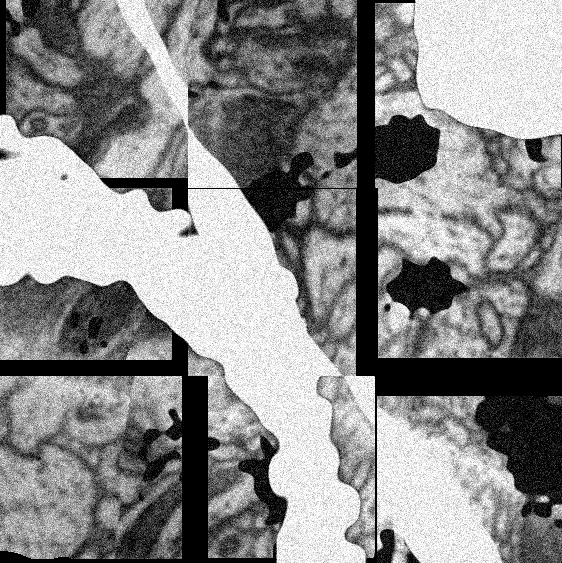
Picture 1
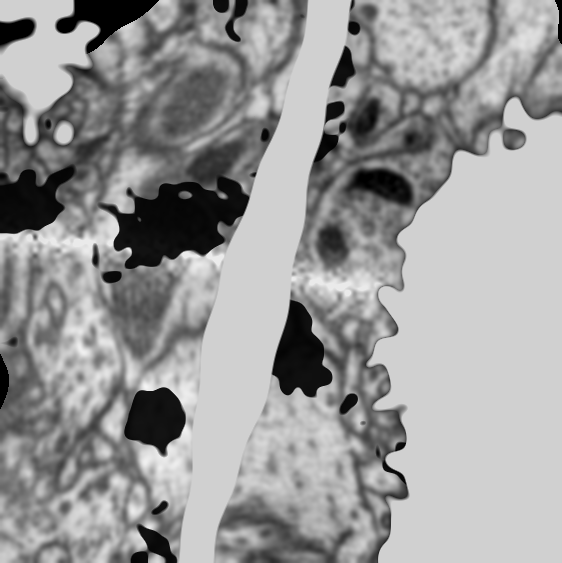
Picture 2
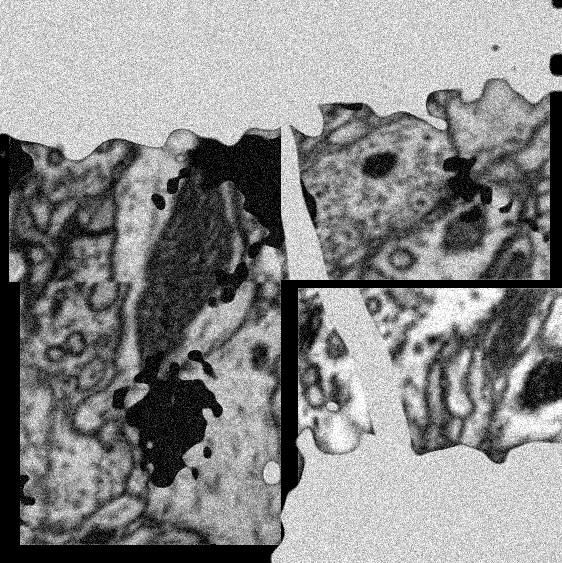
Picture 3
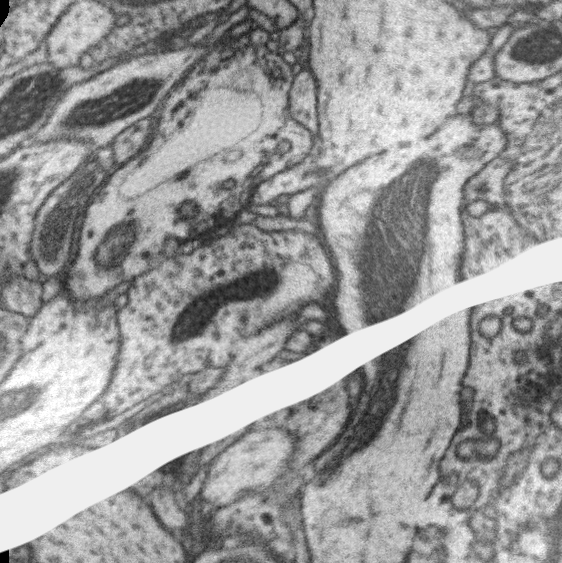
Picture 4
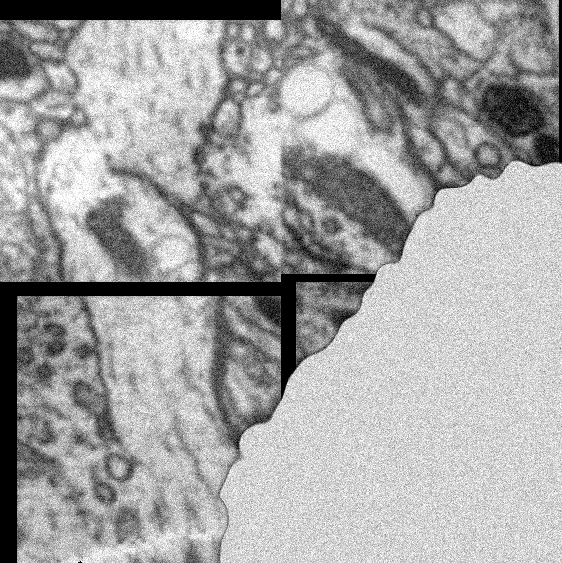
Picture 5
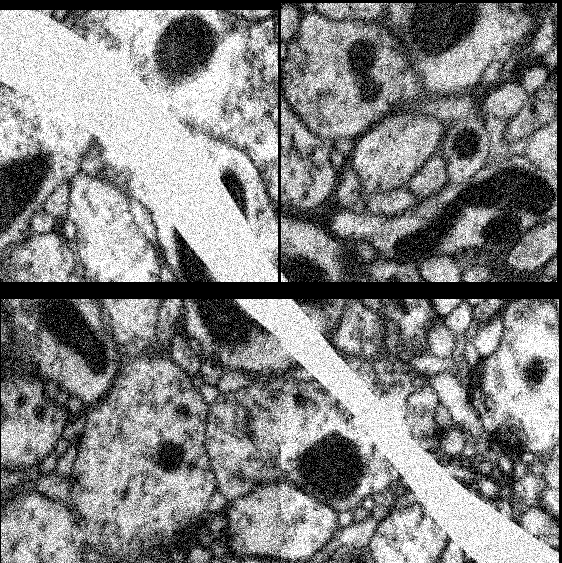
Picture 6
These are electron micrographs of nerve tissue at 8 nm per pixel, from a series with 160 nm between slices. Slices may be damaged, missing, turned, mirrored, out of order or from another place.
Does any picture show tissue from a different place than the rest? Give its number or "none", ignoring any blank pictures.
6

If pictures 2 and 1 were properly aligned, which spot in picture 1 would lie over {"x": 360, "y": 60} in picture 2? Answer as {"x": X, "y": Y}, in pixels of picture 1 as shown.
{"x": 23, "y": 410}

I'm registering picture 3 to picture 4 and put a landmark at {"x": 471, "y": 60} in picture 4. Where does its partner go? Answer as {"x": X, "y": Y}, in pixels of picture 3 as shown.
{"x": 143, "y": 511}

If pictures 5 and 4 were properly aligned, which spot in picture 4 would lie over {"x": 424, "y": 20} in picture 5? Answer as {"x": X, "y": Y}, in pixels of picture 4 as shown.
{"x": 141, "y": 13}

